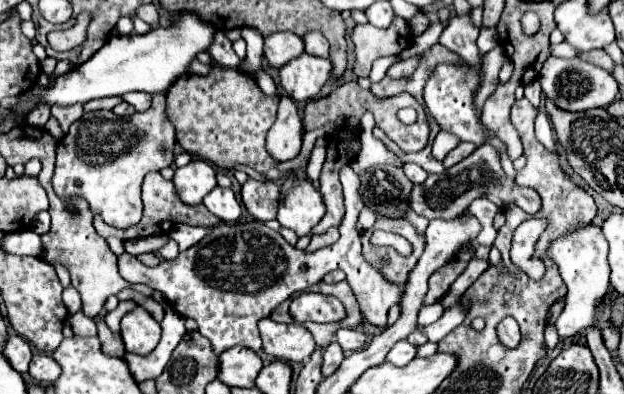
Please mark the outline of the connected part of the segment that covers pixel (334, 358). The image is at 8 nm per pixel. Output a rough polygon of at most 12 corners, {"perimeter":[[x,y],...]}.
{"perimeter":[[338,342],[324,350],[322,376],[330,376],[344,360]]}

